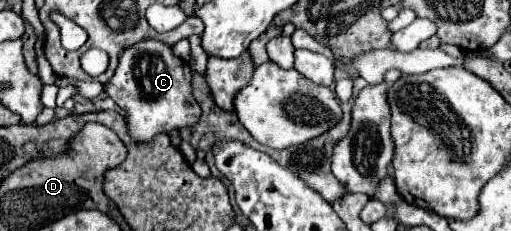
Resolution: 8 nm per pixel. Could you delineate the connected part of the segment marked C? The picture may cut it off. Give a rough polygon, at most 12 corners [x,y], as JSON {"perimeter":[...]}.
{"perimeter":[[160,40],[128,46],[104,92],[134,140],[198,122],[192,70]]}

